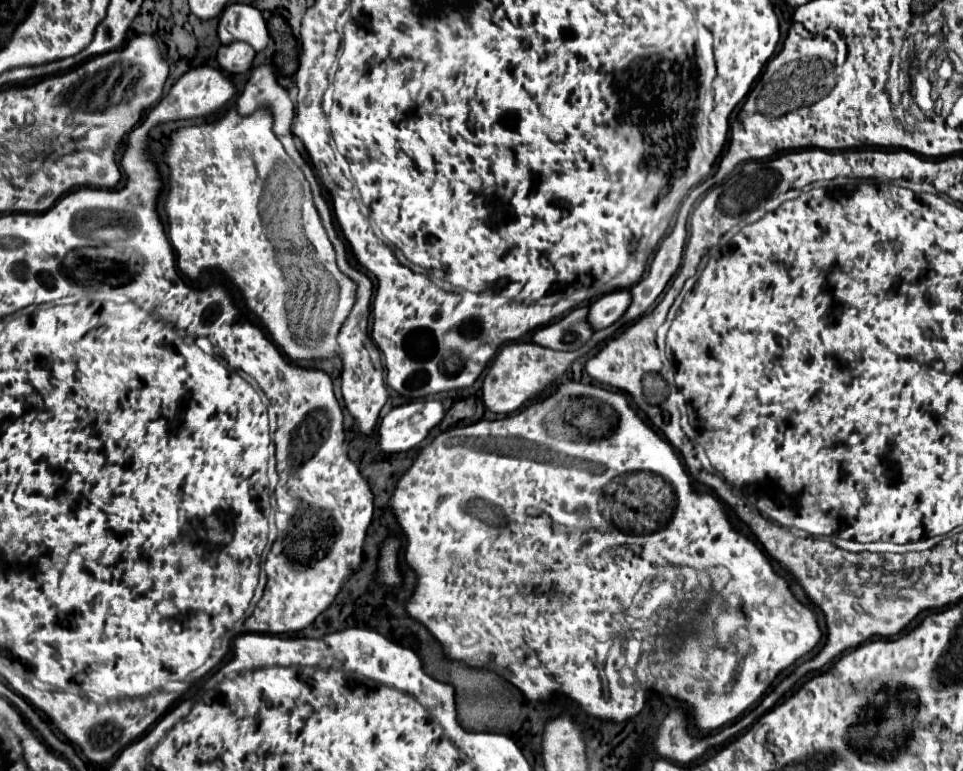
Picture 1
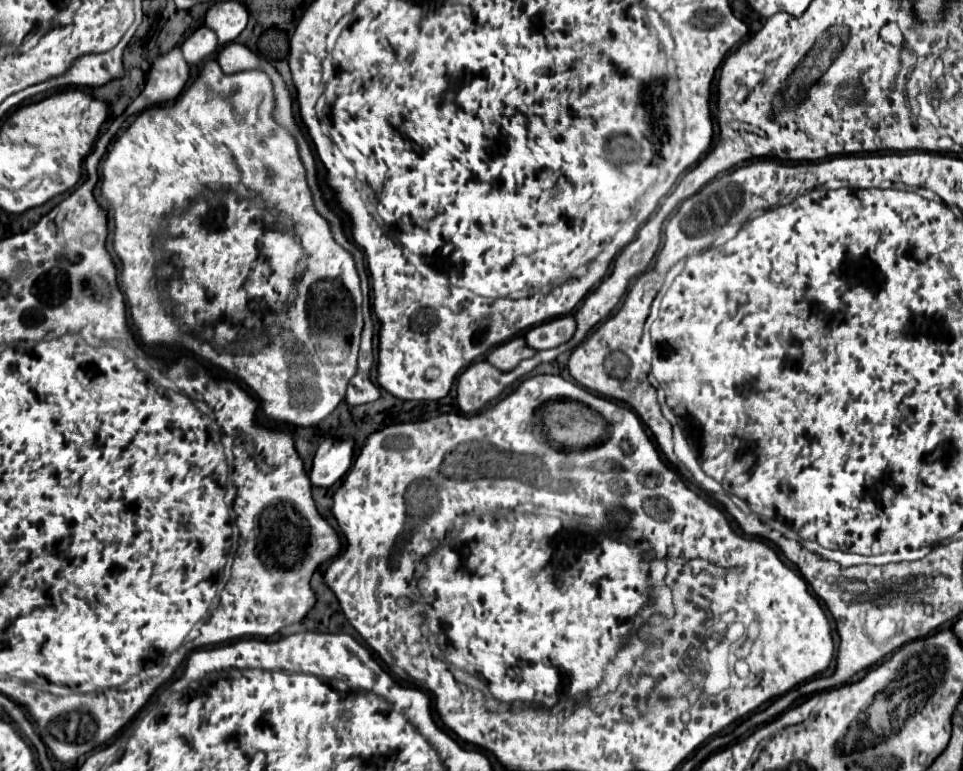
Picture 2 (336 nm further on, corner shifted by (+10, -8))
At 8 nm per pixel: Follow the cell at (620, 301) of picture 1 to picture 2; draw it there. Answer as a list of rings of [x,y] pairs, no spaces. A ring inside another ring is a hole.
[[[563,316],[563,318],[543,322],[527,330],[523,338],[527,346],[533,350],[547,350],[547,348],[557,348],[559,344],[567,342],[573,336],[573,330],[575,330],[573,316]]]

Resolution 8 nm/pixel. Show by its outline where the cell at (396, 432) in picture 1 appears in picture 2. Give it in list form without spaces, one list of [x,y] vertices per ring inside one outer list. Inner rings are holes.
[[[323,440],[313,456],[309,480],[313,486],[329,488],[343,478],[353,464],[353,442],[351,440]]]

